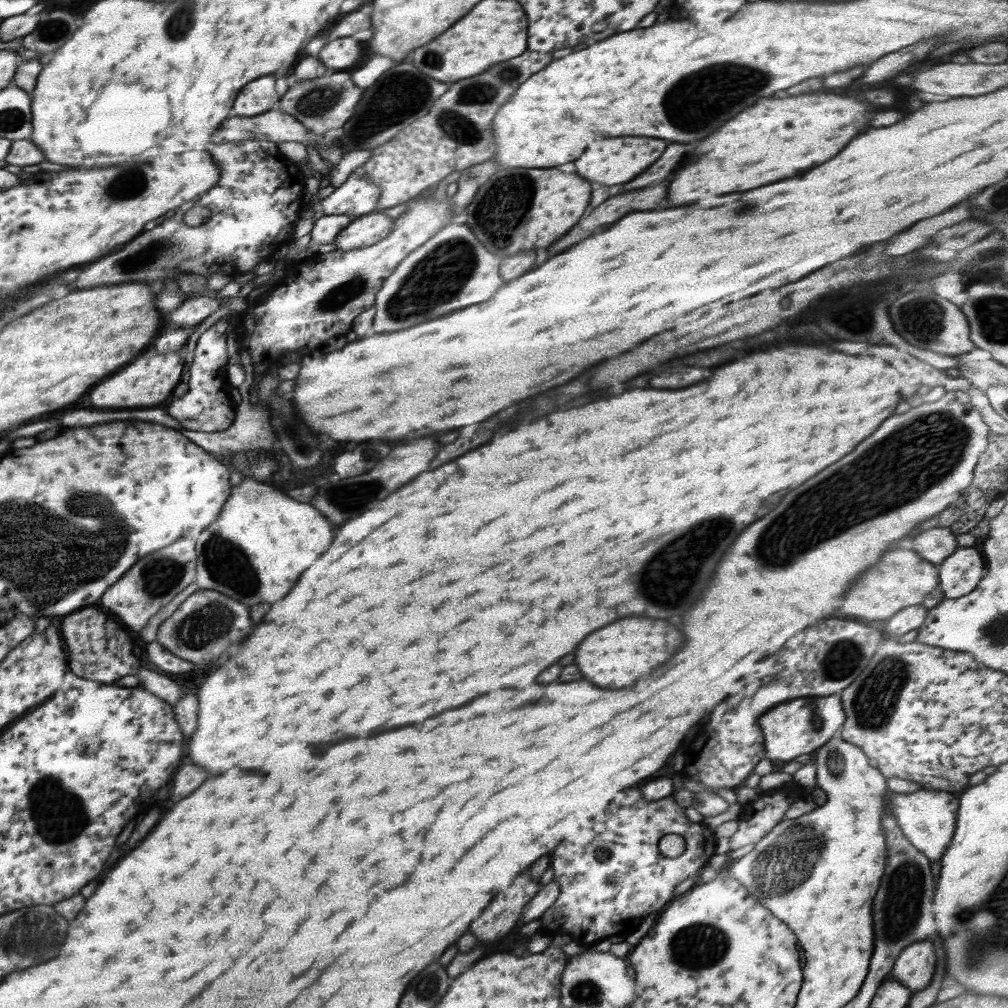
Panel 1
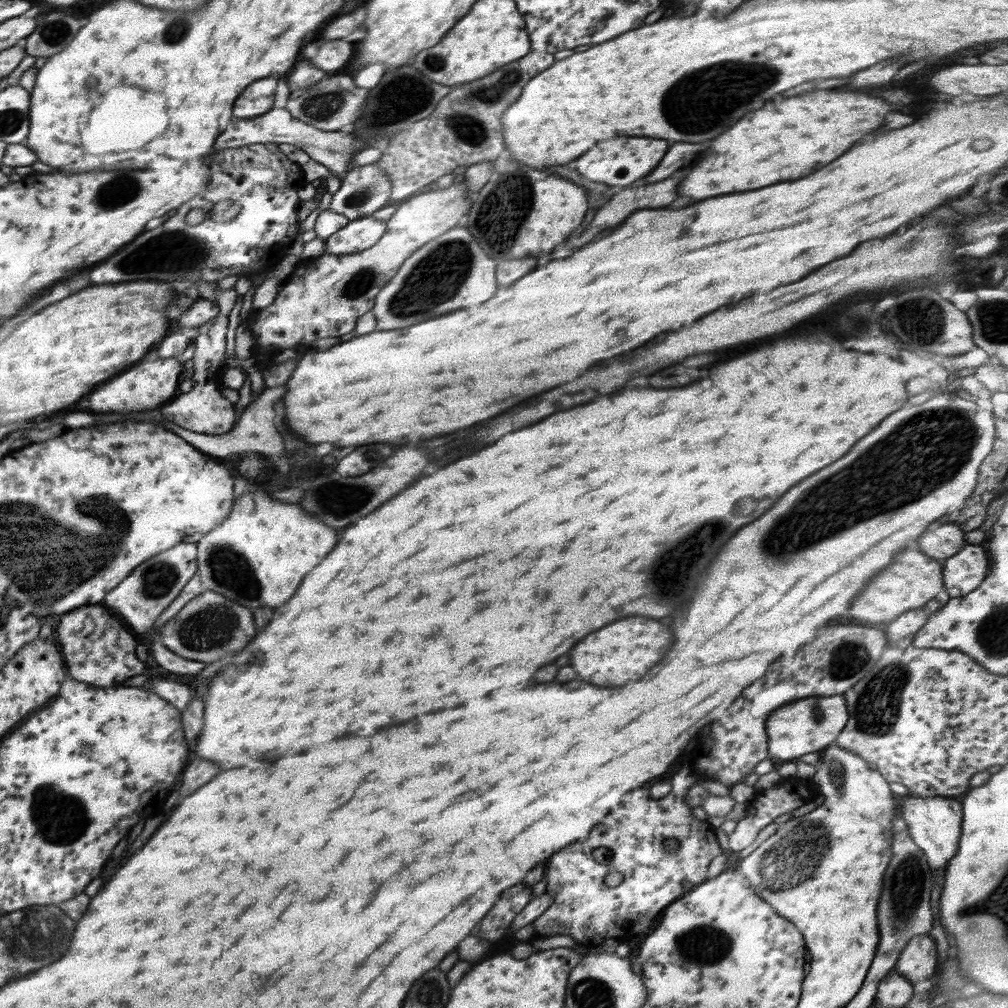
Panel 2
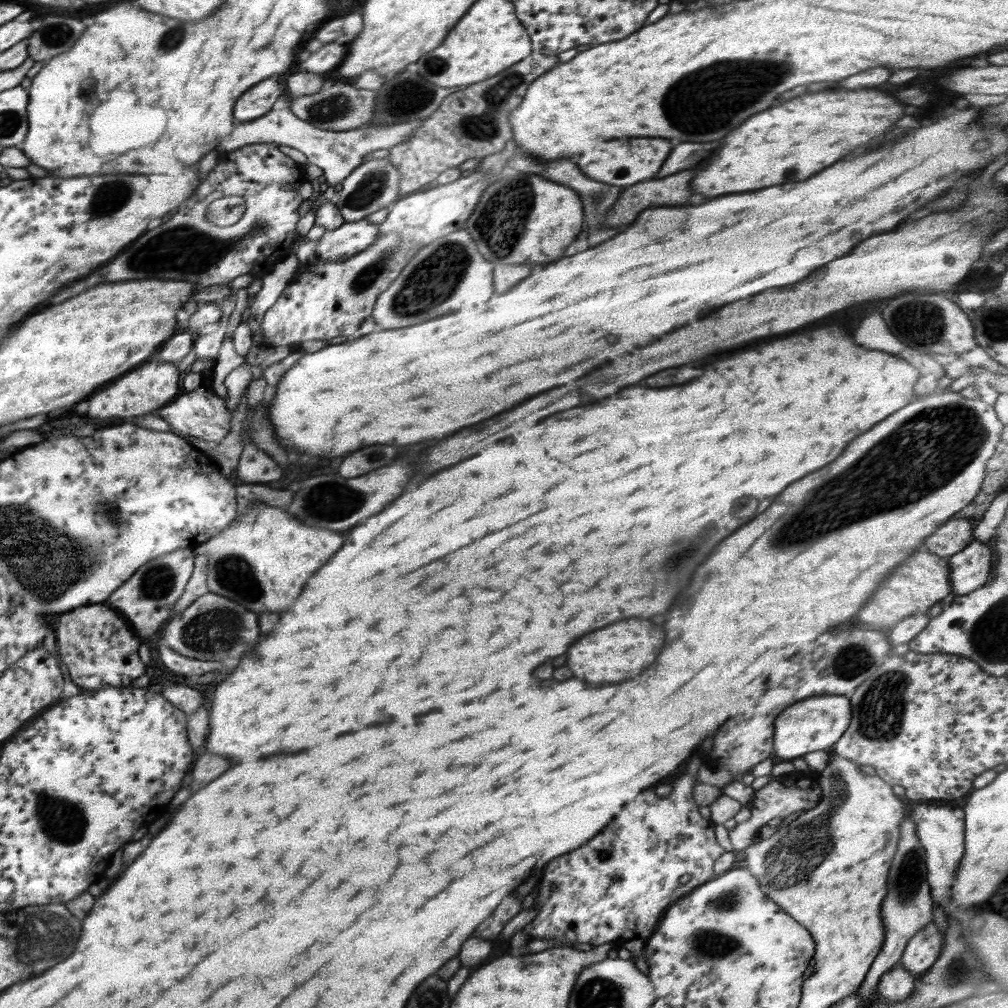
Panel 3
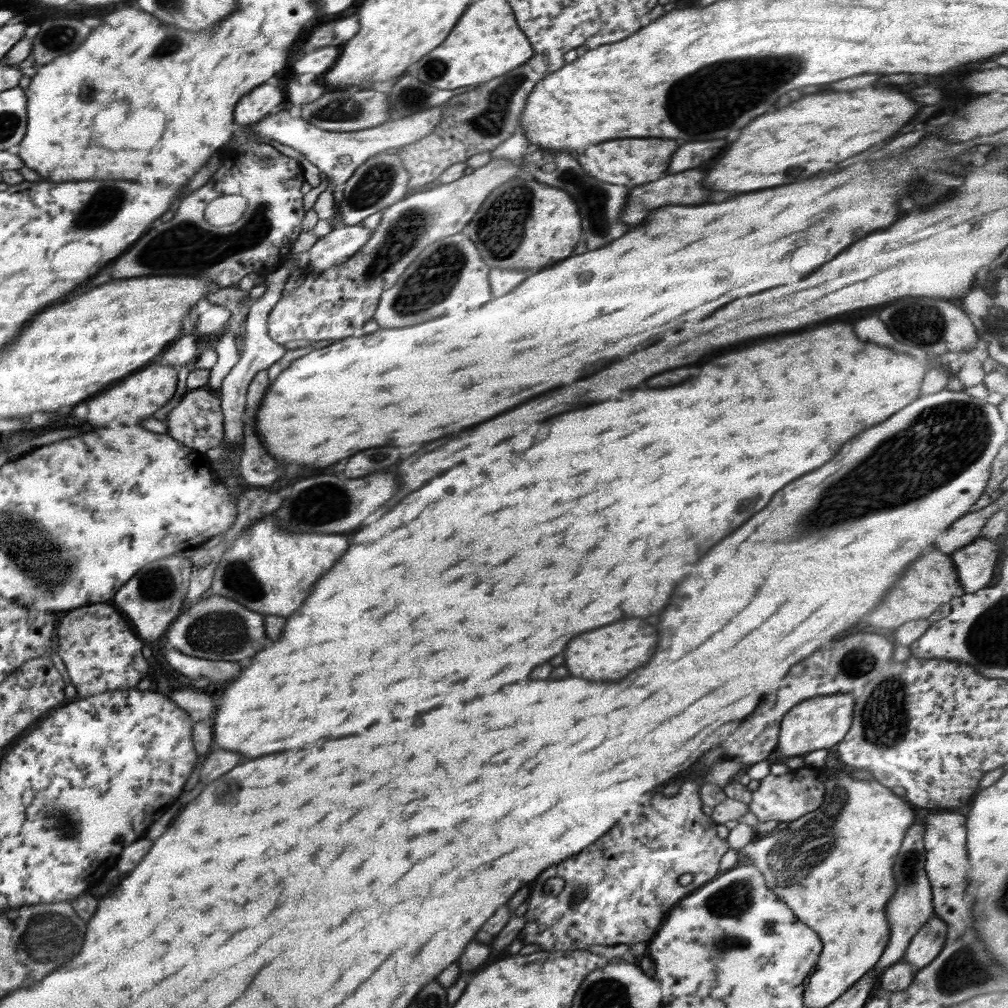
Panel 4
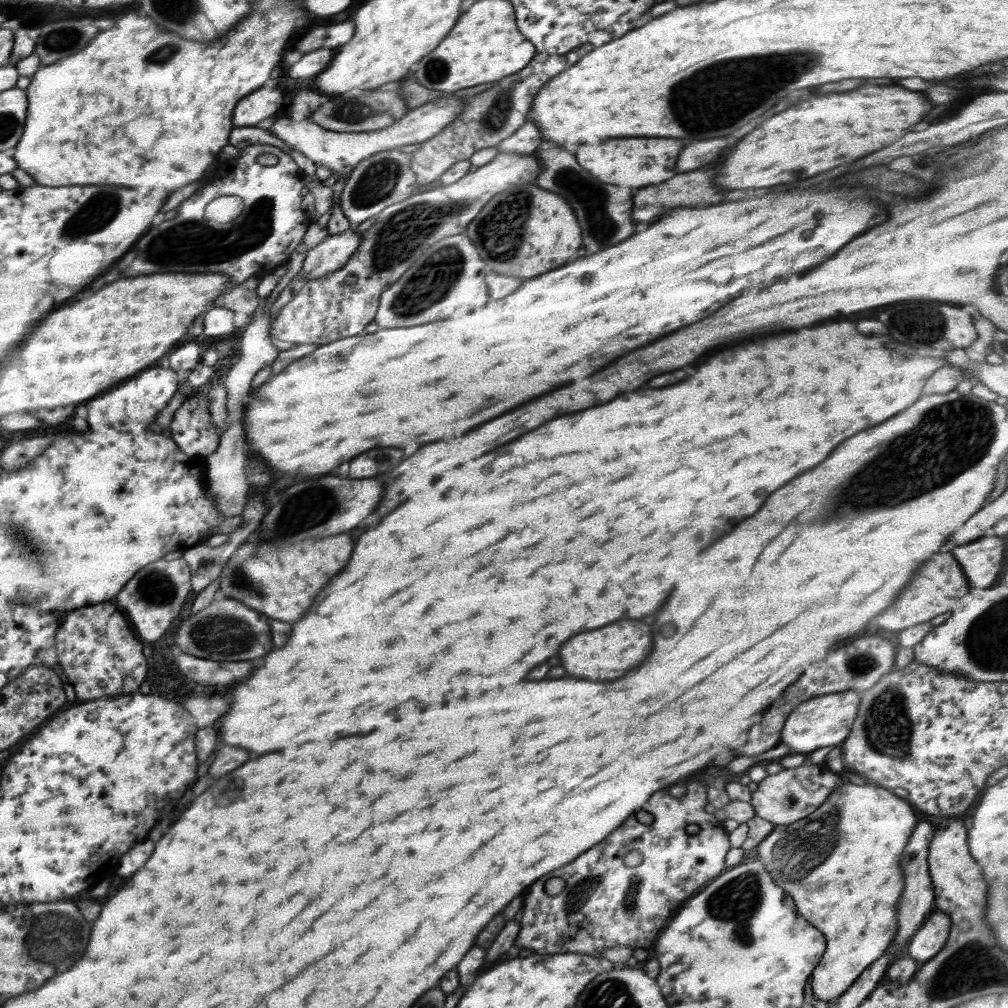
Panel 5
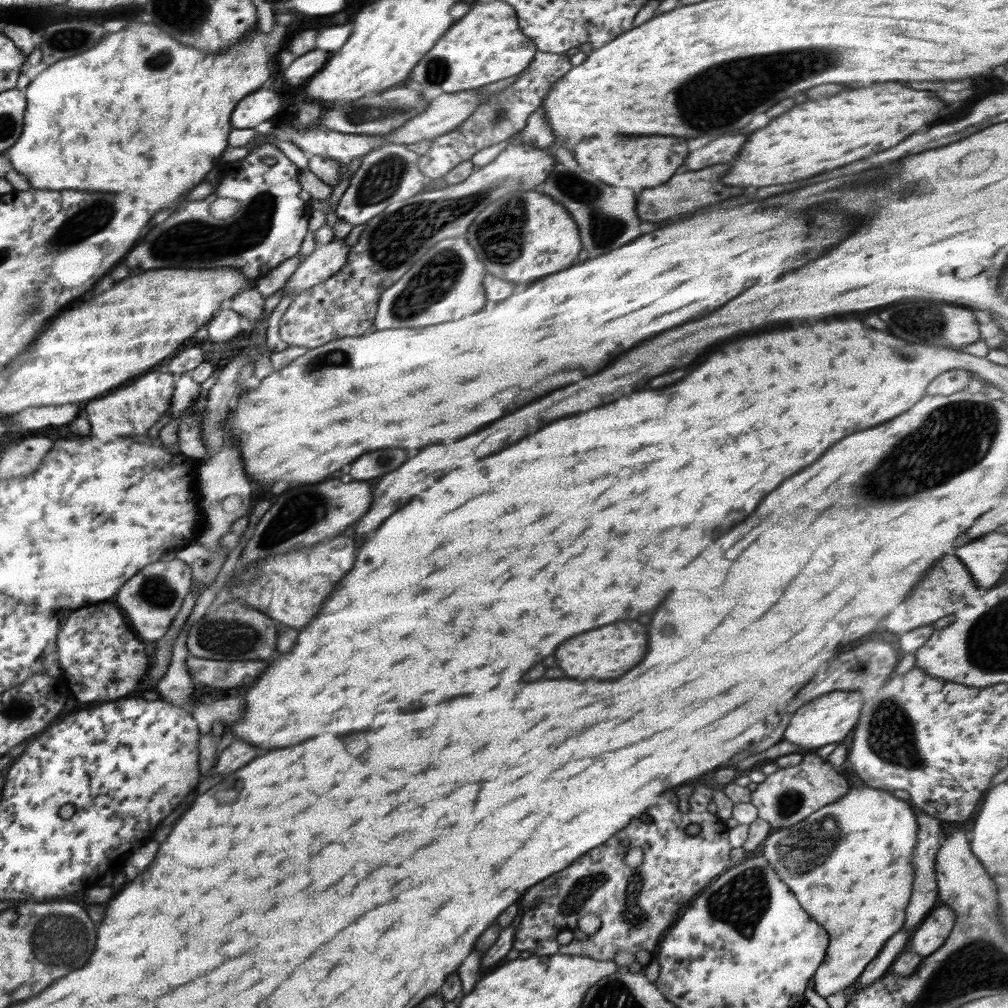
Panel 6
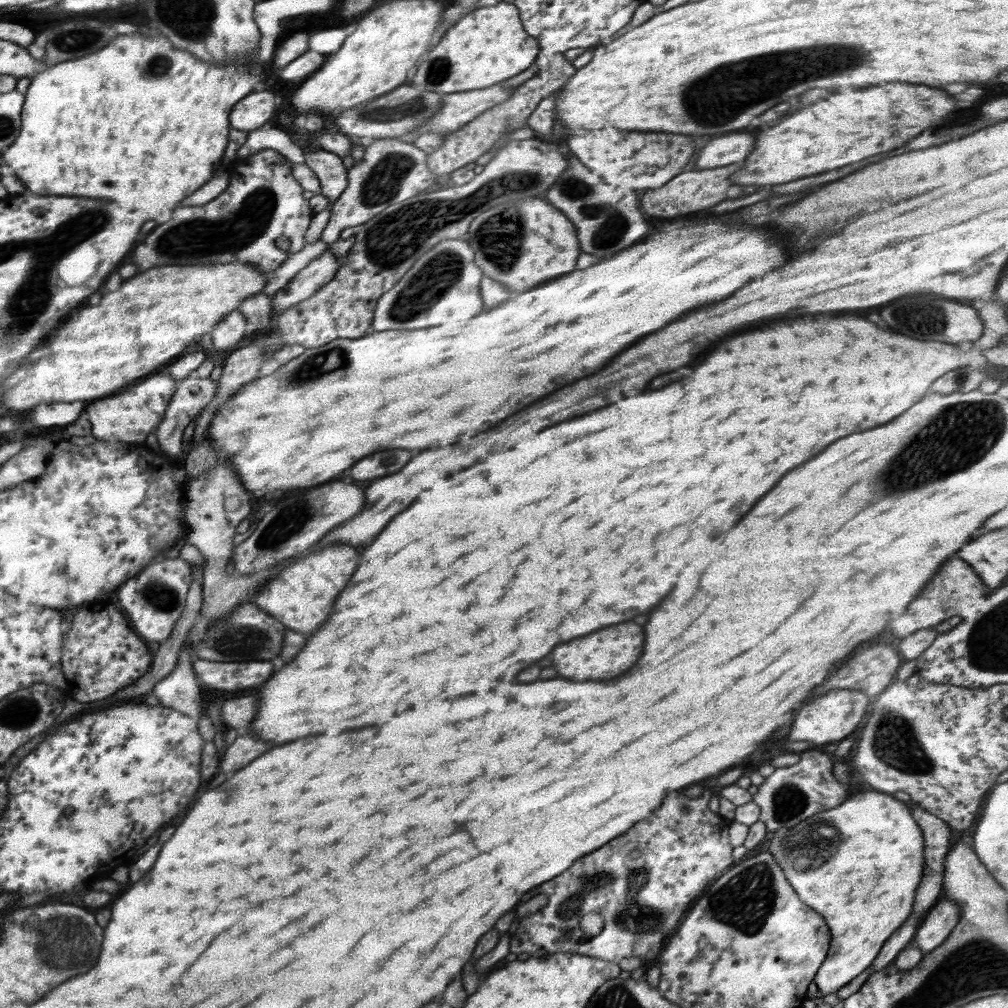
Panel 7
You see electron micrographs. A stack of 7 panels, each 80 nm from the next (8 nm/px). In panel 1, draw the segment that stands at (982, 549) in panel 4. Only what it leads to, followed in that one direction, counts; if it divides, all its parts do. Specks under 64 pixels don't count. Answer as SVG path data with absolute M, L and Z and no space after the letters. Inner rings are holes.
M957 547L939 564L939 588L946 599L972 592L985 571L983 556L975 547Z

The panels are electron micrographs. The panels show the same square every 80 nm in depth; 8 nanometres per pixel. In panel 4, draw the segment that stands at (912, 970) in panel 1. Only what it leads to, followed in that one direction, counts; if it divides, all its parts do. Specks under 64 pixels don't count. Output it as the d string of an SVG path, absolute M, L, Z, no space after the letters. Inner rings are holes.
M930 917L912 937L902 960L918 970L928 966L940 954L946 937L947 924L940 917Z

